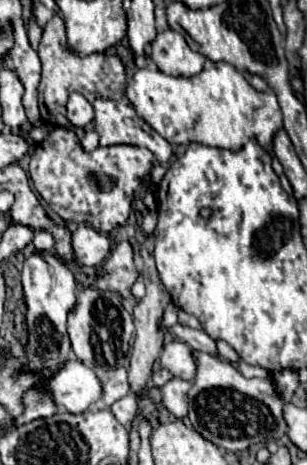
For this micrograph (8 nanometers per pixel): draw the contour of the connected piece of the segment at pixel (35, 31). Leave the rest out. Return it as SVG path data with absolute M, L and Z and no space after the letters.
M30 16L30 20L28 20L28 38L30 38L30 46L32 46L34 50L38 50L40 36L42 36L42 28L38 26L36 18L34 18L34 16Z

